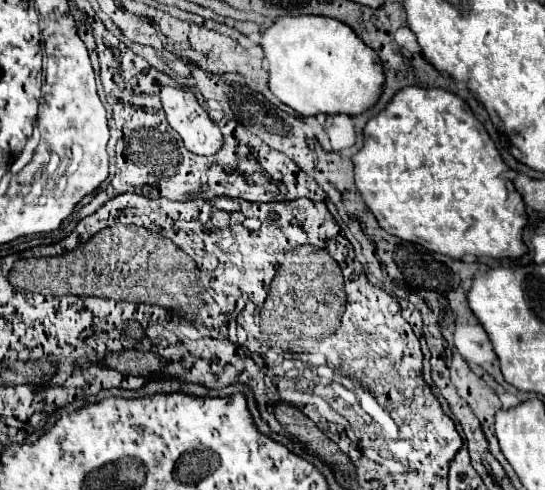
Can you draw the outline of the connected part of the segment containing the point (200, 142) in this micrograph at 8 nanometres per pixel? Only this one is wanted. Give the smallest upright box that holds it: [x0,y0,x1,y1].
[160,86,220,156]

